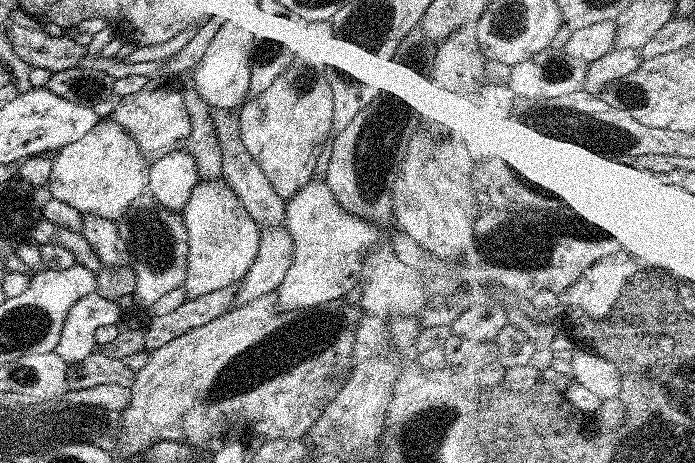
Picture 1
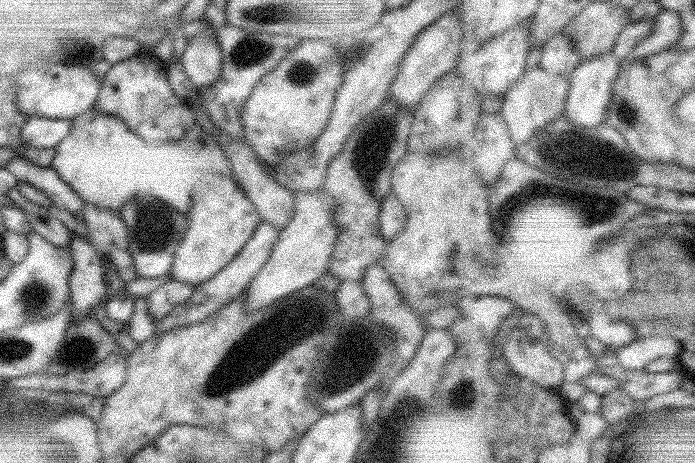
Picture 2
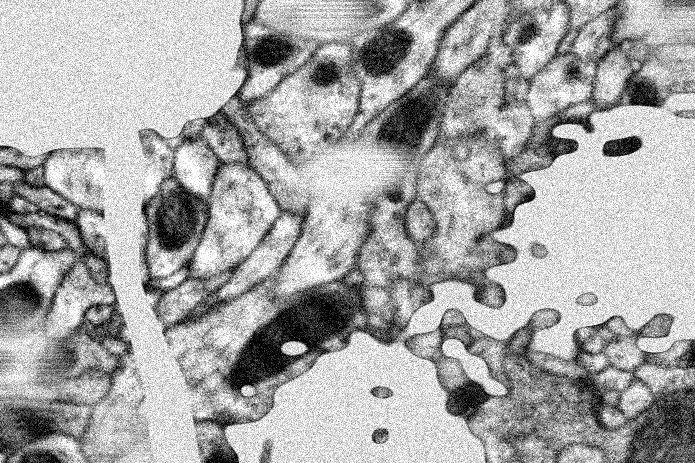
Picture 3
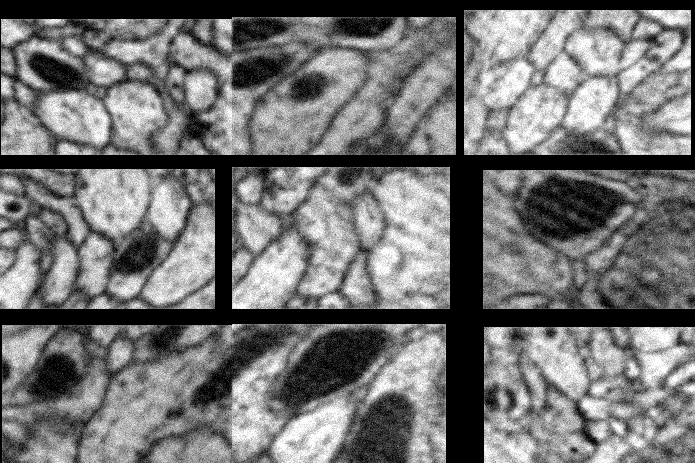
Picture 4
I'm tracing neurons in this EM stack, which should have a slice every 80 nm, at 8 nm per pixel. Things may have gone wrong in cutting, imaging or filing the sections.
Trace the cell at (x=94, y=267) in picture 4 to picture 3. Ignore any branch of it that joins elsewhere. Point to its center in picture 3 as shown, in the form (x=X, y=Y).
(x=100, y=238)

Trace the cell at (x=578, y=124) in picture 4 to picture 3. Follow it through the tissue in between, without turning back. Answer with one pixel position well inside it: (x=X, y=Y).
(x=615, y=70)

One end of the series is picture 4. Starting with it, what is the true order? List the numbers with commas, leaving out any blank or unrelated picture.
4, 2, 3, 1

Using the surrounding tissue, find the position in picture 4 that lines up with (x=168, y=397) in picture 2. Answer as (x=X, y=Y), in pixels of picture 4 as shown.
(x=154, y=416)

